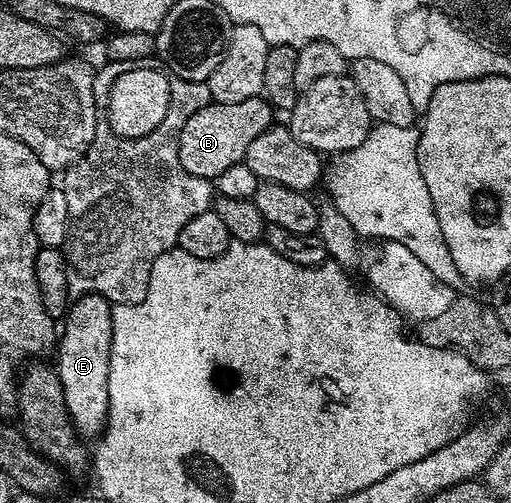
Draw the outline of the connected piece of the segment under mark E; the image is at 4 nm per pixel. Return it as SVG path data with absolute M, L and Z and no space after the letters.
M100 294L76 297L68 305L57 338L57 373L64 390L65 408L71 422L84 439L102 435L109 412L109 356L113 342L112 303Z

